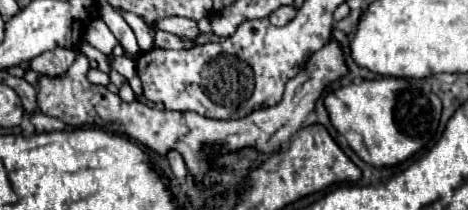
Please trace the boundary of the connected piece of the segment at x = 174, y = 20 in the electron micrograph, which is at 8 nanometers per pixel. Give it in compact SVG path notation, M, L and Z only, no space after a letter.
M169 16L165 20L159 20L157 24L149 24L151 30L165 30L169 34L187 38L187 40L197 40L197 36L201 34L197 28L195 20L189 20L185 16Z

